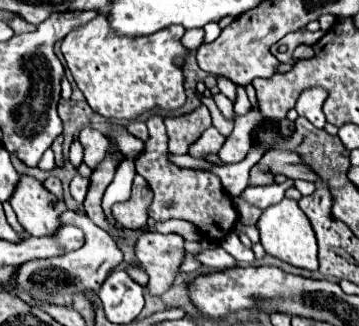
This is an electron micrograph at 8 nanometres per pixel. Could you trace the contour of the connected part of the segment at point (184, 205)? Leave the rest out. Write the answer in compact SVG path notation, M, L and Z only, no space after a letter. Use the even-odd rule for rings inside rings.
M159 114L152 115L146 122L149 139L145 141L143 153L135 159L135 171L147 181L153 191L153 201L149 205L149 217L153 221L167 221L167 219L185 219L193 223L199 233L209 239L221 243L225 235L229 235L239 219L235 203L231 203L227 191L223 193L223 185L219 177L211 171L203 169L185 169L175 165L169 159L169 147L163 117ZM173 201L175 207L167 209L165 203Z

